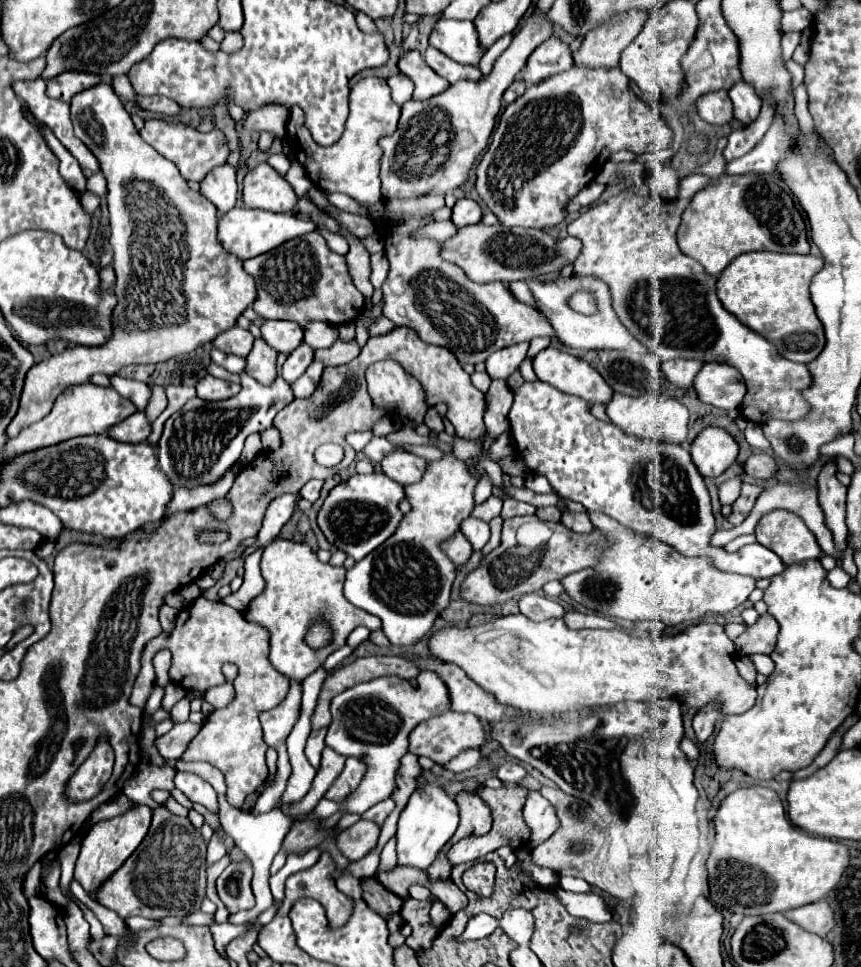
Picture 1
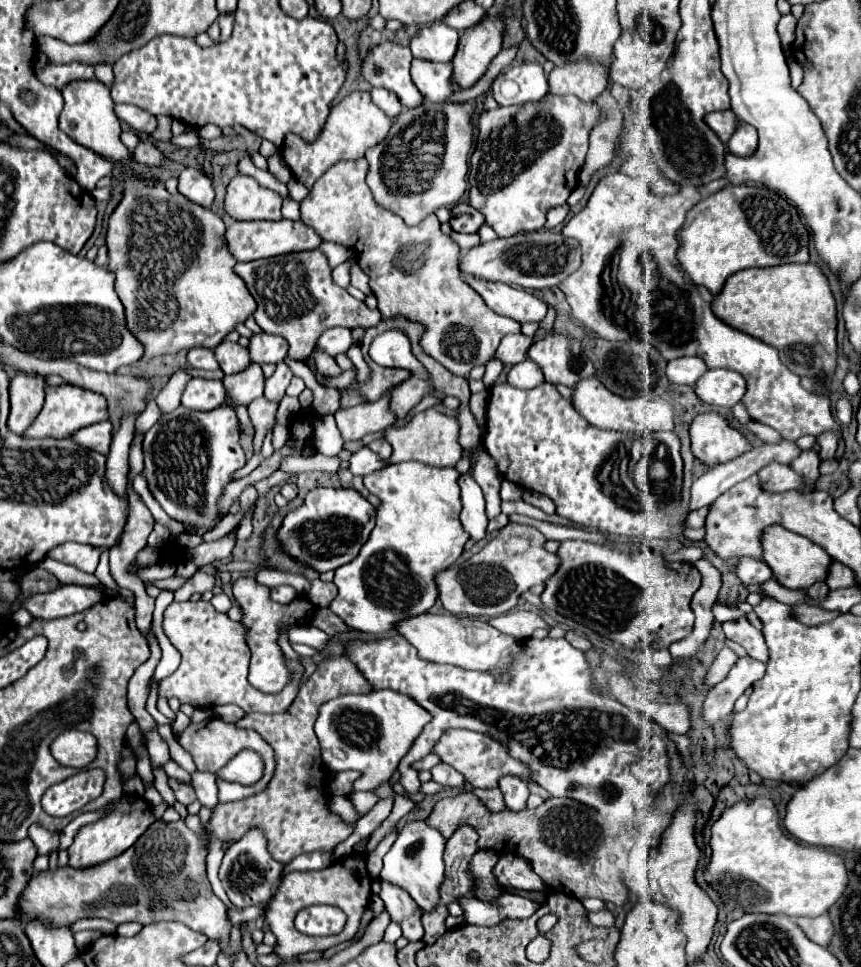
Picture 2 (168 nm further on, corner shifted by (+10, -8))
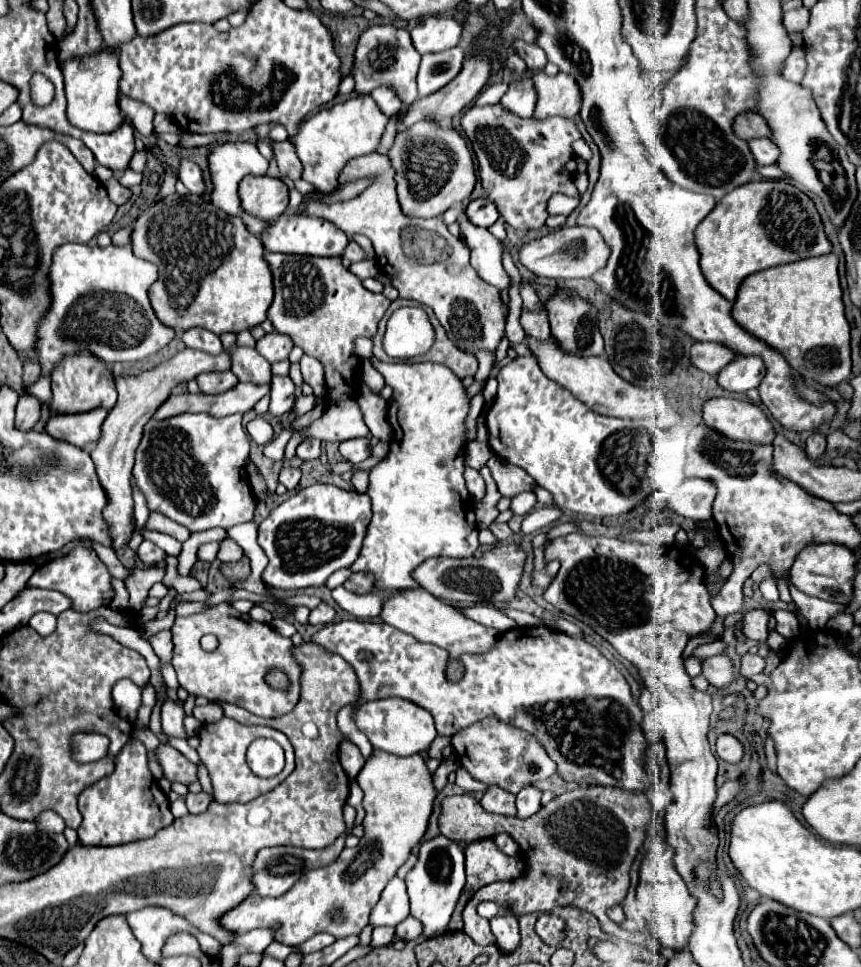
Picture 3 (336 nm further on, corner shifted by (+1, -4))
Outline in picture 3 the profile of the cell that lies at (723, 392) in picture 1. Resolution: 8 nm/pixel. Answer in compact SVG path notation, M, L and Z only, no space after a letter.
M738 356L716 376L720 388L736 394L744 394L750 388L756 388L762 378L764 364L758 356Z

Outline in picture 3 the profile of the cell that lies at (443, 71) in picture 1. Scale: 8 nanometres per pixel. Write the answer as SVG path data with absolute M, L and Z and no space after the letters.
M450 48L438 54L424 54L418 70L418 94L420 98L446 86L462 68L464 50Z

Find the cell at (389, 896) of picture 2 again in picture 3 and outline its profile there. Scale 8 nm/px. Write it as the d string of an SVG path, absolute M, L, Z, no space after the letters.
M408 916L396 926L396 936L402 940L416 940L420 934L422 934L422 924L418 924L414 916Z

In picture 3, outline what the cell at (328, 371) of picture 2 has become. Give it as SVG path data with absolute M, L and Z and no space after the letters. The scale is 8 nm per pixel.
M358 382L356 402L364 414L364 422L370 428L372 436L390 442L392 440L392 428L386 420L386 400L382 400L378 394L374 394L364 382Z

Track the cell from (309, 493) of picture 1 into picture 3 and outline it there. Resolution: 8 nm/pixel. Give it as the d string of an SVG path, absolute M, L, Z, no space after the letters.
M284 468L280 472L280 482L288 488L288 490L296 490L296 486L300 484L300 478L302 478L302 472L296 470L296 468Z

